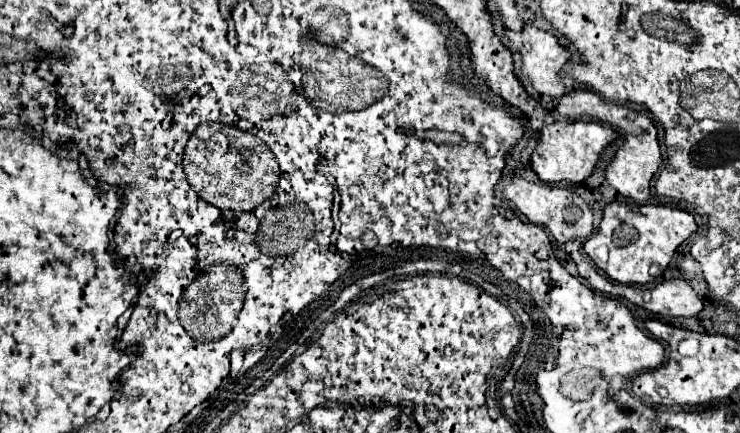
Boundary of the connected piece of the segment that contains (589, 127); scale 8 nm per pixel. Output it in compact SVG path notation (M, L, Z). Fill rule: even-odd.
M557 122L549 126L549 132L539 134L539 142L531 154L531 168L543 182L583 182L591 176L601 150L615 138L615 130L597 122Z

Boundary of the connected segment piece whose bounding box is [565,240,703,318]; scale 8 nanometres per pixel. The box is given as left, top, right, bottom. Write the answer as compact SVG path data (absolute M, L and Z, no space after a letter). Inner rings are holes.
M571 240L571 242L567 242L567 244L565 244L565 250L567 250L569 258L577 264L579 276L585 278L589 284L593 284L597 290L601 290L601 292L605 292L605 294L609 294L609 296L625 298L625 300L629 300L631 304L637 304L637 306L641 306L641 308L645 308L645 310L649 310L649 312L653 312L653 314L673 316L673 318L677 318L677 316L681 316L681 318L697 316L697 314L703 310L703 302L699 300L697 292L695 292L695 290L689 286L689 282L685 282L685 280L665 280L665 282L661 282L661 284L655 286L655 288L641 290L641 288L637 288L637 286L617 284L617 282L605 278L605 276L581 254L581 252L583 252L583 240Z

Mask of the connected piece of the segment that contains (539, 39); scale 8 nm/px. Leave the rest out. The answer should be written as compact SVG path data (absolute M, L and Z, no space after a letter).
M523 26L521 30L523 46L519 48L523 74L529 78L531 86L539 94L551 98L561 98L565 86L559 82L557 74L569 60L569 50L559 48L559 42L553 34L543 32L535 26Z

